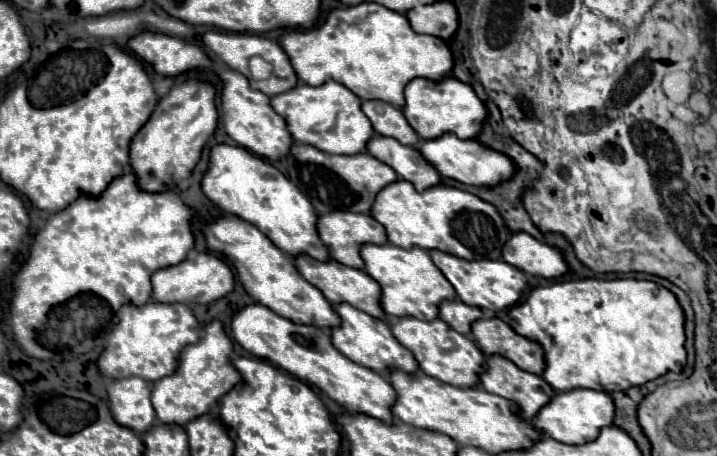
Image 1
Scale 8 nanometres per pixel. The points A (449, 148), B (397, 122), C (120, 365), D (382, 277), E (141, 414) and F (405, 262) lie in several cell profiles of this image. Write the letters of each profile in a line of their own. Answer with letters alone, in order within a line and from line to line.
A
B
C
D F
E

